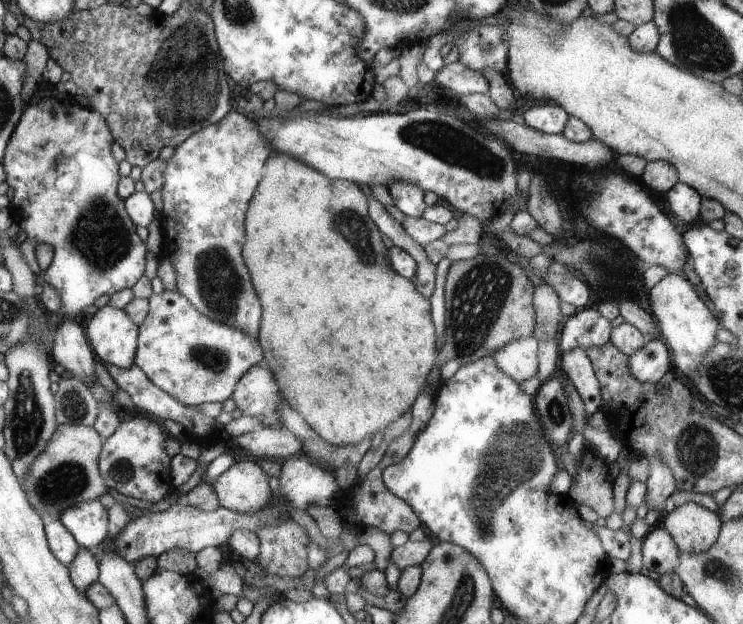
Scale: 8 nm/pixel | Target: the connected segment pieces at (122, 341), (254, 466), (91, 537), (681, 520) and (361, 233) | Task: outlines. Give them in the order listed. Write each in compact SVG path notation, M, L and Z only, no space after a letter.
M106 305L88 316L83 325L100 362L120 368L134 364L140 328L124 309Z
M243 458L220 476L211 480L220 507L227 507L238 514L258 514L272 502L269 476L257 461Z
M99 500L85 501L66 508L59 519L76 542L87 549L98 548L109 535L109 510Z
M692 501L674 508L670 513L664 512L659 523L672 535L679 551L688 552L688 554L700 554L700 552L706 552L710 546L714 546L723 524L722 520L718 518L717 512L704 508Z
M275 151L266 160L265 170L266 174L260 180L246 212L246 244L242 248L244 262L252 276L252 286L256 288L256 294L262 296L262 304L266 304L266 320L262 320L262 340L258 340L262 348L266 348L264 365L274 372L274 376L278 376L278 386L286 402L290 400L290 404L294 404L294 408L298 408L302 416L306 416L310 428L320 438L338 447L362 444L362 440L375 436L380 430L384 432L390 422L394 422L400 414L404 415L414 404L418 392L422 390L428 374L436 364L436 338L430 320L430 302L416 292L414 280L400 276L390 264L388 246L382 242L382 232L374 224L373 218L368 218L368 200L357 183L334 178L330 180L331 177L326 178L316 168L310 168L288 154Z

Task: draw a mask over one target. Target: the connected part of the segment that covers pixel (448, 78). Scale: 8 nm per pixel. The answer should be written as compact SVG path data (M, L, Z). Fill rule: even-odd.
M452 62L445 64L434 74L434 80L452 90L457 95L480 93L488 94L490 84L481 72L474 72L471 68L460 64L460 62Z

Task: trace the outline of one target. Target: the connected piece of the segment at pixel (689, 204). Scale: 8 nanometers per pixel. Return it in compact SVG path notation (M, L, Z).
M678 182L665 198L668 199L667 212L682 229L685 229L684 224L692 224L700 218L702 196L697 189Z

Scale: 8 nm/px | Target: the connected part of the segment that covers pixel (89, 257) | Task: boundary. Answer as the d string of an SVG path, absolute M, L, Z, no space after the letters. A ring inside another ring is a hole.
M54 86L37 90L25 105L21 120L6 147L2 166L8 186L14 190L8 208L14 221L26 232L26 240L18 243L18 250L36 278L58 290L66 317L76 319L102 294L111 297L118 290L132 288L142 278L146 246L136 236L136 226L126 214L125 201L116 194L116 186L121 180L118 162L112 156L114 138L109 123L100 112L91 107L82 108L74 99L72 95L60 94ZM38 244L48 244L54 252L50 266L44 271L36 259Z

